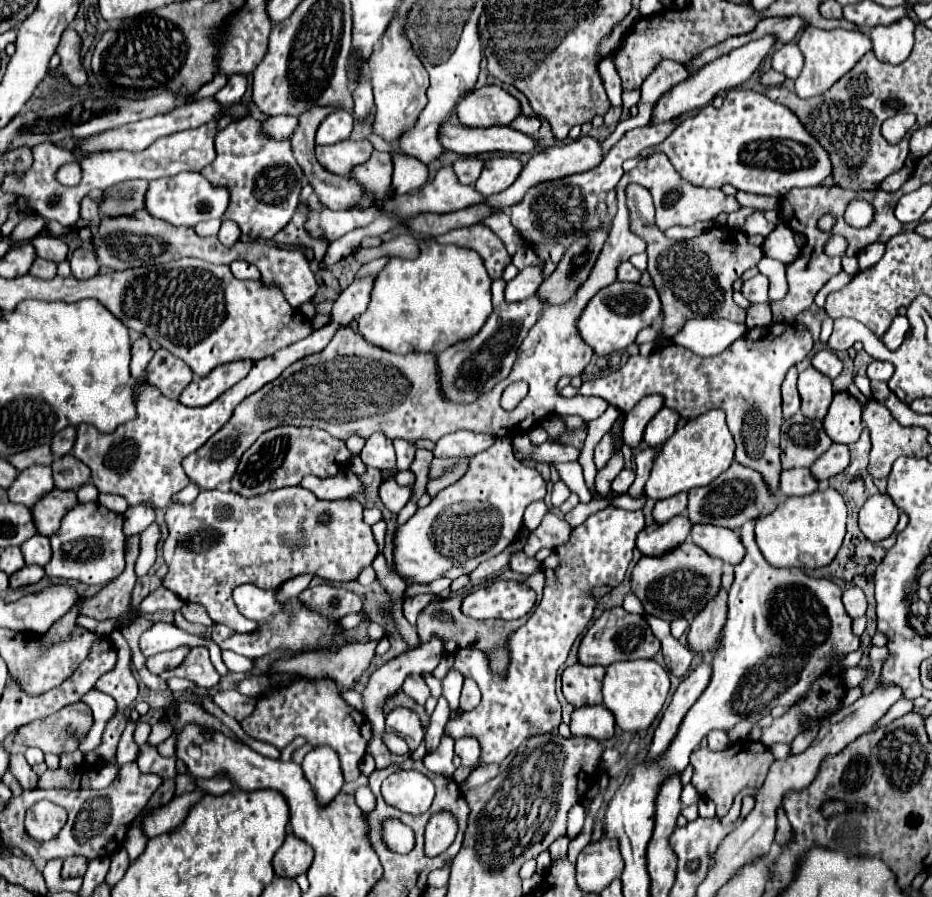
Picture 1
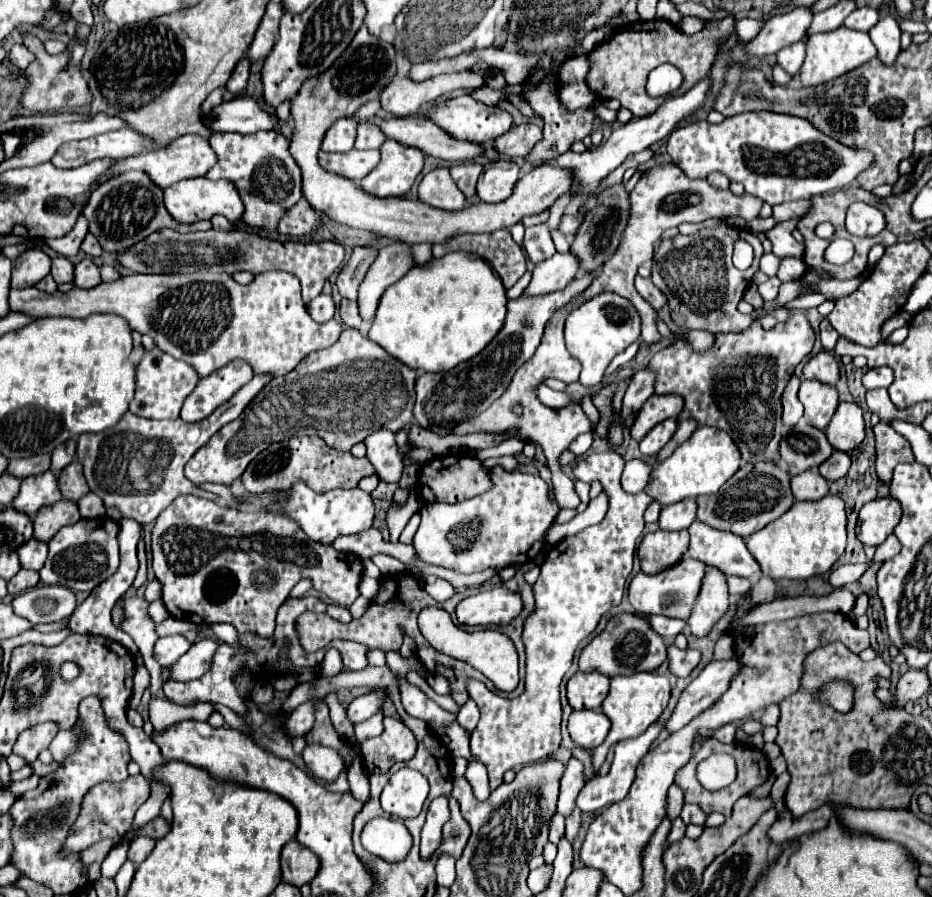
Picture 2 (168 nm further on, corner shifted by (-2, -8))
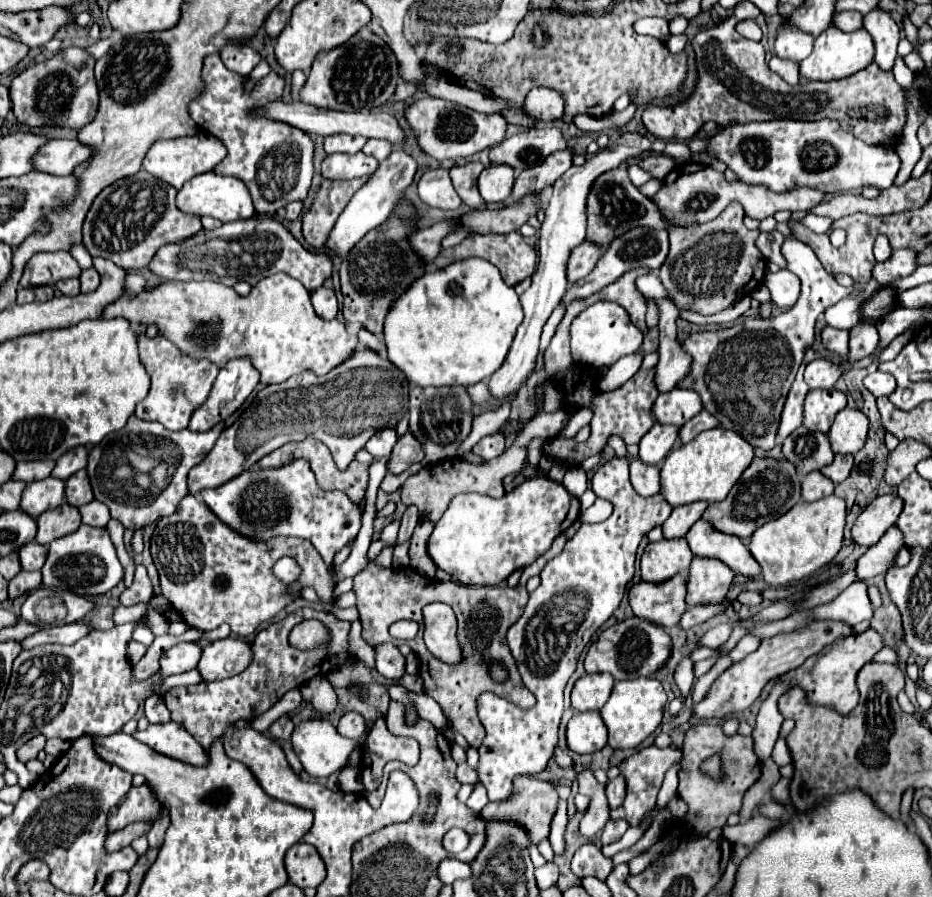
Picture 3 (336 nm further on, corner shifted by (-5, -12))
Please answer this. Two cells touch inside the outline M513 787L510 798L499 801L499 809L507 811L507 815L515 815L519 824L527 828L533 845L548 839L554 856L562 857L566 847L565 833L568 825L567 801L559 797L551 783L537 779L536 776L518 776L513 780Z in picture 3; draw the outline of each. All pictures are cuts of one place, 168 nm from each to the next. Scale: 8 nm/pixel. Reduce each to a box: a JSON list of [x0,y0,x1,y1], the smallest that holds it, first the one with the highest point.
[[499,775,560,845],[548,798,568,857]]

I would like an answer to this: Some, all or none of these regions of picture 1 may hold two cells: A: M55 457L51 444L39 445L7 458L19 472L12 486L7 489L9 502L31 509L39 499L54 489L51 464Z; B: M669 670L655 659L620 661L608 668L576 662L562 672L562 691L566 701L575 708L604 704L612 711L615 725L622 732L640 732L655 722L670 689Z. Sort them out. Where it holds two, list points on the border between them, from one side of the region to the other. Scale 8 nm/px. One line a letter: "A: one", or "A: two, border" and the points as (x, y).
A: two, border (50, 466), (36, 464), (28, 466), (19, 472)
B: two, border (606, 668), (600, 684), (600, 695), (603, 703)

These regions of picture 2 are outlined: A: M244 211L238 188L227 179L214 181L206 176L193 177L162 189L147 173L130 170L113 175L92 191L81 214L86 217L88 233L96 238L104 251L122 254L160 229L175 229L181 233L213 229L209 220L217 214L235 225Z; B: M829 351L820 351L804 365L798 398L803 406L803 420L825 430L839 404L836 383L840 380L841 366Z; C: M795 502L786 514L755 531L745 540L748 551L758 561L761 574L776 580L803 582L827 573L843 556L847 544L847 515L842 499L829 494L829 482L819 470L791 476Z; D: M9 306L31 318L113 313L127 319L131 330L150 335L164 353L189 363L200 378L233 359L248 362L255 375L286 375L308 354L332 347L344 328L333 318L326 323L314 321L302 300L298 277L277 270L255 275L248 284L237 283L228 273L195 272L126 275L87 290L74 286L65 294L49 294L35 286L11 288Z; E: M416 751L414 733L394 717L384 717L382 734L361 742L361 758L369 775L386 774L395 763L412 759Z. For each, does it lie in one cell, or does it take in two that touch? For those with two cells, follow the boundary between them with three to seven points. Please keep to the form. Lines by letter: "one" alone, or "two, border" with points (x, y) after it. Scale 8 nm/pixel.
A: two, border (163, 189), (163, 204), (173, 218), (185, 223), (196, 222), (201, 219), (208, 220)
B: two, border (805, 380), (814, 379), (834, 386)
C: two, border (828, 494), (817, 500), (795, 500)
D: one
E: one

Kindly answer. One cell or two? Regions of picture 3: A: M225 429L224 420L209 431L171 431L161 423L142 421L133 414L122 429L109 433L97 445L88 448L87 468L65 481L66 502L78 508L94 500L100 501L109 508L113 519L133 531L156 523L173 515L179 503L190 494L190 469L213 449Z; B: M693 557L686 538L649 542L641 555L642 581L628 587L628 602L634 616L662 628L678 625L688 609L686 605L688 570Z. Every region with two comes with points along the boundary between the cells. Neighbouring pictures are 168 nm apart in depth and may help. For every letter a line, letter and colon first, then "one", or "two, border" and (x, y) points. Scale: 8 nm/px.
A: two, border (86, 468), (90, 484), (94, 499)
B: two, border (687, 571), (678, 572), (659, 582), (642, 580)

